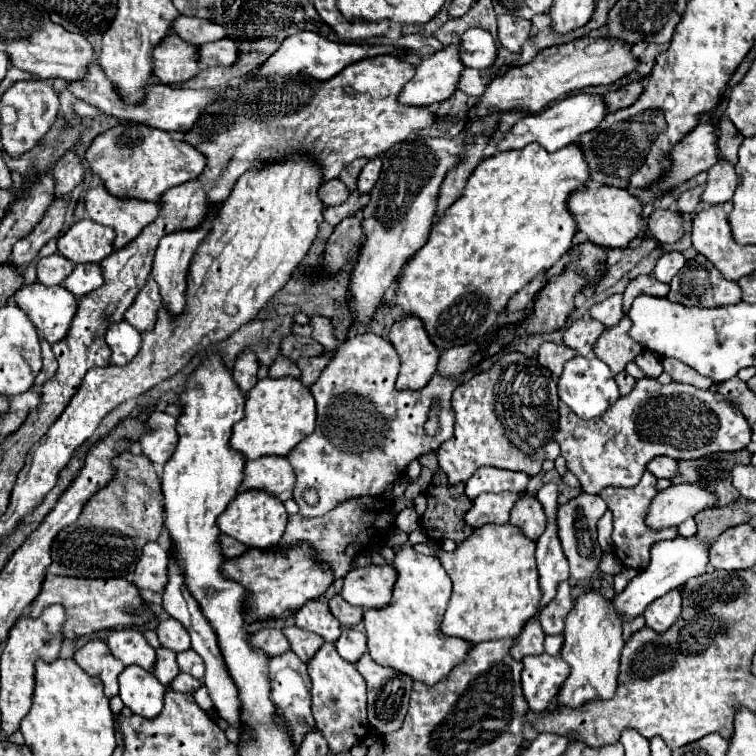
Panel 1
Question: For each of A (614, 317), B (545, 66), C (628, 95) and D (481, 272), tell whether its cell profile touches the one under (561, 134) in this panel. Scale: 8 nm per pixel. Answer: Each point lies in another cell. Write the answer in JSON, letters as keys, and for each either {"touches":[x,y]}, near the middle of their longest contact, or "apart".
{"A":"apart","B":{"touches":[548,105]},"C":{"touches":[604,104]},"D":{"touches":[539,145]}}

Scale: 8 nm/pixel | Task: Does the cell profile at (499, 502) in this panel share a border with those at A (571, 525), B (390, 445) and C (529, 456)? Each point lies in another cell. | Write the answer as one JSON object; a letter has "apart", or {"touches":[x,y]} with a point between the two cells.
{"A":"apart","B":"apart","C":"apart"}

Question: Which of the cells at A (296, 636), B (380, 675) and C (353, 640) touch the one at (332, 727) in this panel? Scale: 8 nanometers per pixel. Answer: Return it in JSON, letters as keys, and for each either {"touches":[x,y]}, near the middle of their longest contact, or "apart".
{"A":{"touches":[316,651]},"B":{"touches":[366,695]},"C":{"touches":[341,655]}}

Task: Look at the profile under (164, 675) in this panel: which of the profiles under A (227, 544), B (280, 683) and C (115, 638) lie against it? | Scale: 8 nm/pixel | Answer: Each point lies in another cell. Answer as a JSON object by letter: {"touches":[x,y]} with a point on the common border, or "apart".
{"A":"apart","B":"apart","C":{"touches":[155,659]}}

